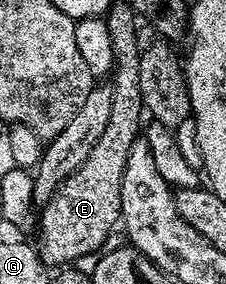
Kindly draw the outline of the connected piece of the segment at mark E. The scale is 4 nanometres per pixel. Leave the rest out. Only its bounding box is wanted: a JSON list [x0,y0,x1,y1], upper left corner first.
[39,34,145,268]

